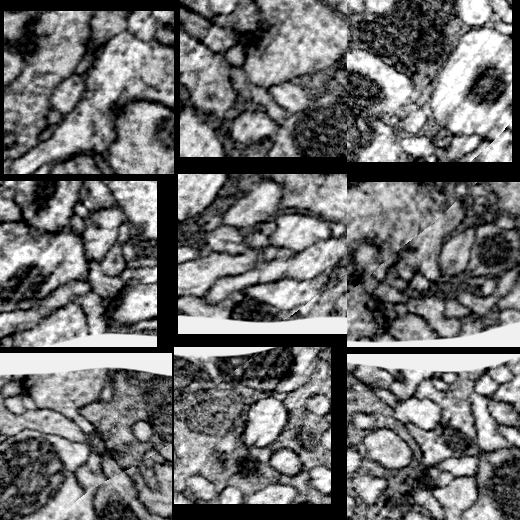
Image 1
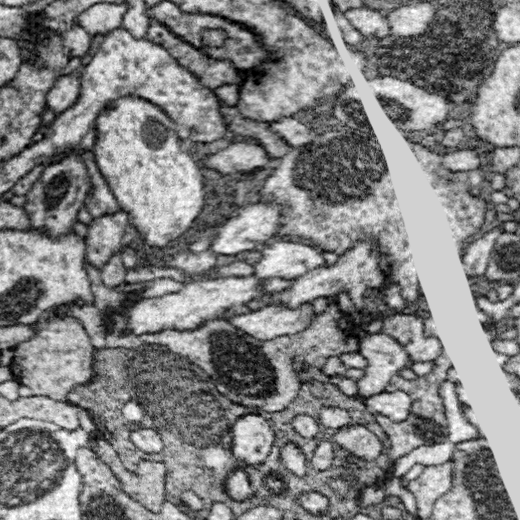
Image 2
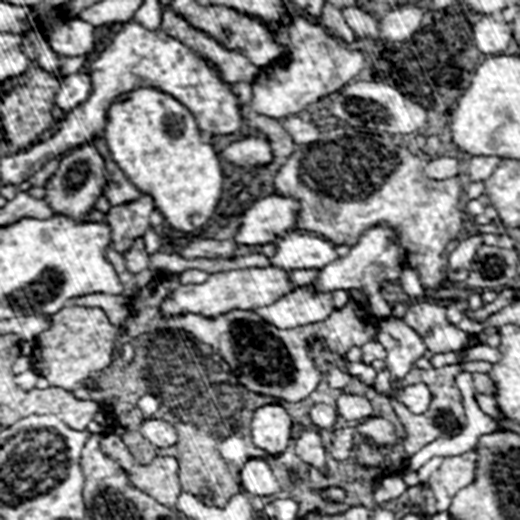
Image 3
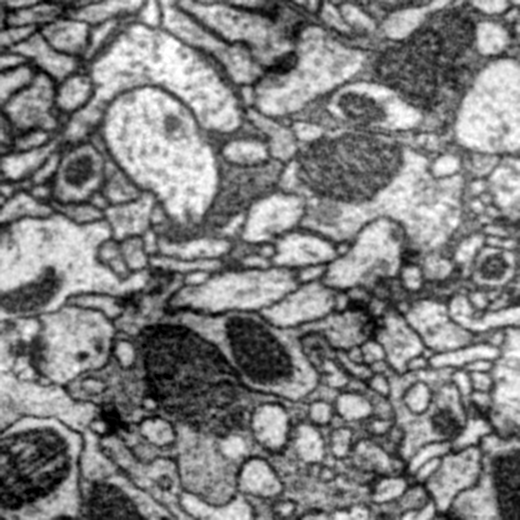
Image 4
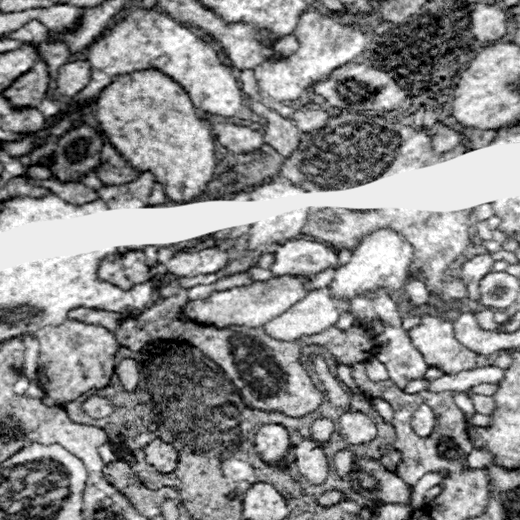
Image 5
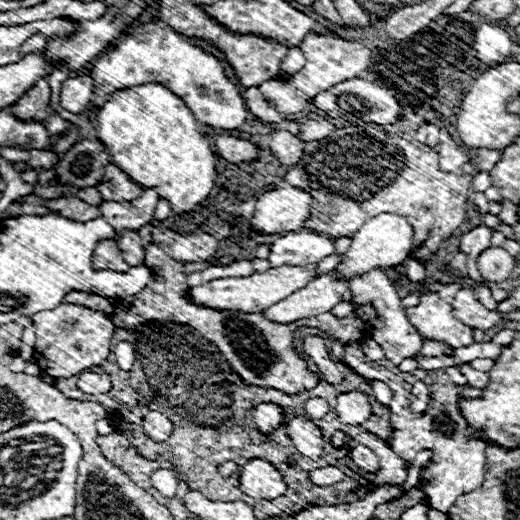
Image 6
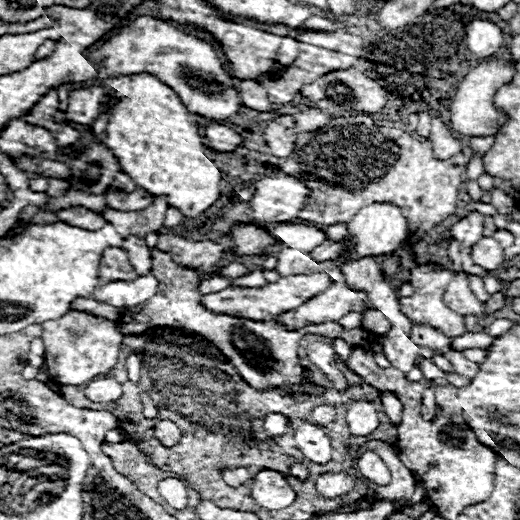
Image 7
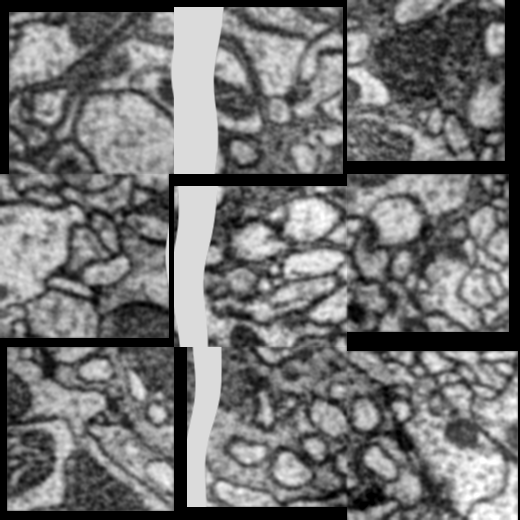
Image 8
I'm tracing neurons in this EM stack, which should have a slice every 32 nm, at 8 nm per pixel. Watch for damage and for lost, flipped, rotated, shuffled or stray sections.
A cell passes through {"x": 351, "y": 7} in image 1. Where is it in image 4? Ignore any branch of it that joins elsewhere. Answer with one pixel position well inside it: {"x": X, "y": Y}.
{"x": 356, "y": 17}

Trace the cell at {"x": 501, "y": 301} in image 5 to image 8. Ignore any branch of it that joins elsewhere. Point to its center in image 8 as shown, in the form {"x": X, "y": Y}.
{"x": 501, "y": 248}

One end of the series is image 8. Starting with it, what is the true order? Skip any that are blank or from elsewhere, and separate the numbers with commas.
8, 7, 6, 5, 4, 3, 2, 1

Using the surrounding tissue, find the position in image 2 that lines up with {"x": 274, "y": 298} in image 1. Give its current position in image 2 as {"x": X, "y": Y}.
{"x": 256, "y": 331}

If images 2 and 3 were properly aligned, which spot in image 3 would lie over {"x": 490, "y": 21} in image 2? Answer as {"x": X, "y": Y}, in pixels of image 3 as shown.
{"x": 470, "y": 30}

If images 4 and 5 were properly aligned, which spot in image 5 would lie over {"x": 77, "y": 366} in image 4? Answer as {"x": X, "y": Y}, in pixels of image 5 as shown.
{"x": 81, "y": 386}

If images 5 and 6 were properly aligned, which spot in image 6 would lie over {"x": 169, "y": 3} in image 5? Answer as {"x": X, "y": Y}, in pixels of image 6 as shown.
{"x": 172, "y": 19}

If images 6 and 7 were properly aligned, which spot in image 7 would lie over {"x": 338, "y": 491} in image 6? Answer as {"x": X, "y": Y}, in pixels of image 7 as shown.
{"x": 347, "y": 500}

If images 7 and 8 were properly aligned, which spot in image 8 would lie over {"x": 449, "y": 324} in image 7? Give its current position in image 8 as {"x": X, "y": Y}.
{"x": 466, "y": 319}

